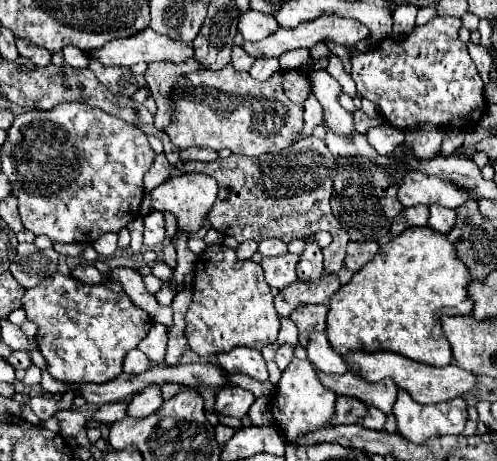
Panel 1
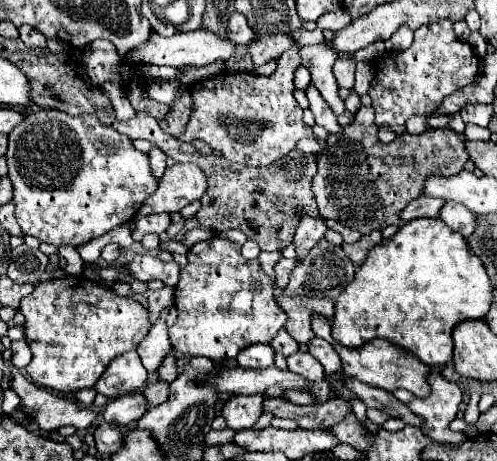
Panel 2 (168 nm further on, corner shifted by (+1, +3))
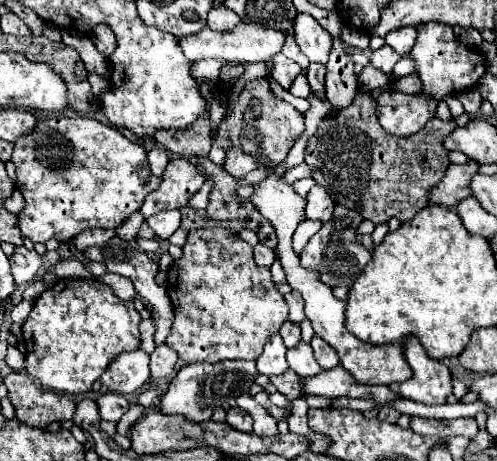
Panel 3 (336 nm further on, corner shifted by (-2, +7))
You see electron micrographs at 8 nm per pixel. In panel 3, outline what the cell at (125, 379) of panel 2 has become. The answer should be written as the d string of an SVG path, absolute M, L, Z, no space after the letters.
M142 348L122 352L110 362L100 382L110 392L120 392L120 394L136 392L142 386L146 386L150 380L148 362L150 362L150 356Z

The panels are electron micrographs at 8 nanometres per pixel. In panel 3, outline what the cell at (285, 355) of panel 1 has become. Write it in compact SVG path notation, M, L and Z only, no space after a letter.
M288 320L288 322L284 322L282 328L280 328L280 336L282 336L284 344L286 344L288 348L292 348L294 344L300 342L300 326Z

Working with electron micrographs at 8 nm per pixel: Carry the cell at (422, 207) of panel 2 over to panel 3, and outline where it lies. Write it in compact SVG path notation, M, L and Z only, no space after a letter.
M470 160L468 164L456 166L452 164L446 170L446 176L430 190L428 204L440 204L446 208L454 208L460 200L470 196L470 176L478 172L478 162Z

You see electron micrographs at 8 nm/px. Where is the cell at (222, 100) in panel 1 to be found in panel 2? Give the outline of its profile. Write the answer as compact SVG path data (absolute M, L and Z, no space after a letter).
M293 30L291 40L297 48L287 48L277 60L277 70L271 76L257 76L253 72L223 72L205 78L191 86L191 96L195 102L187 130L179 136L183 142L193 138L205 140L215 152L223 154L225 160L247 164L247 166L267 166L275 160L287 156L301 138L315 138L313 130L303 122L303 108L293 98L293 74L301 64L299 46L325 42L319 30Z

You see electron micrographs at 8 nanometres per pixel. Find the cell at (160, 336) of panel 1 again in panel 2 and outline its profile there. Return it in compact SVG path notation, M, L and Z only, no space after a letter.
M163 314L159 316L157 324L149 330L147 338L137 346L137 352L139 352L147 372L157 372L159 370L159 366L163 364L163 360L171 352L171 340L167 336L167 324L165 324Z

